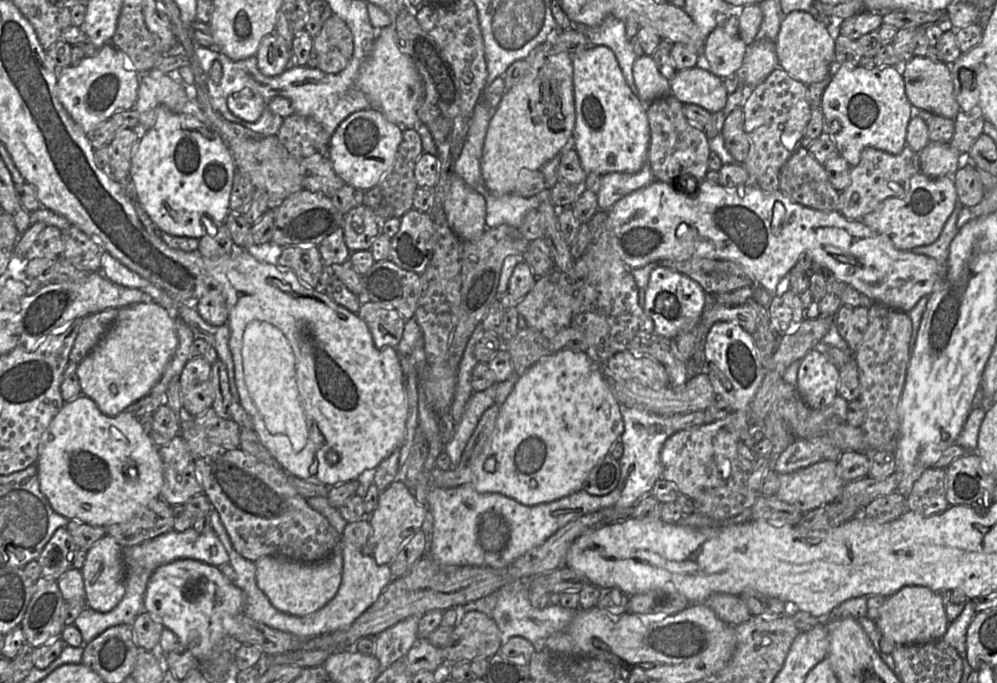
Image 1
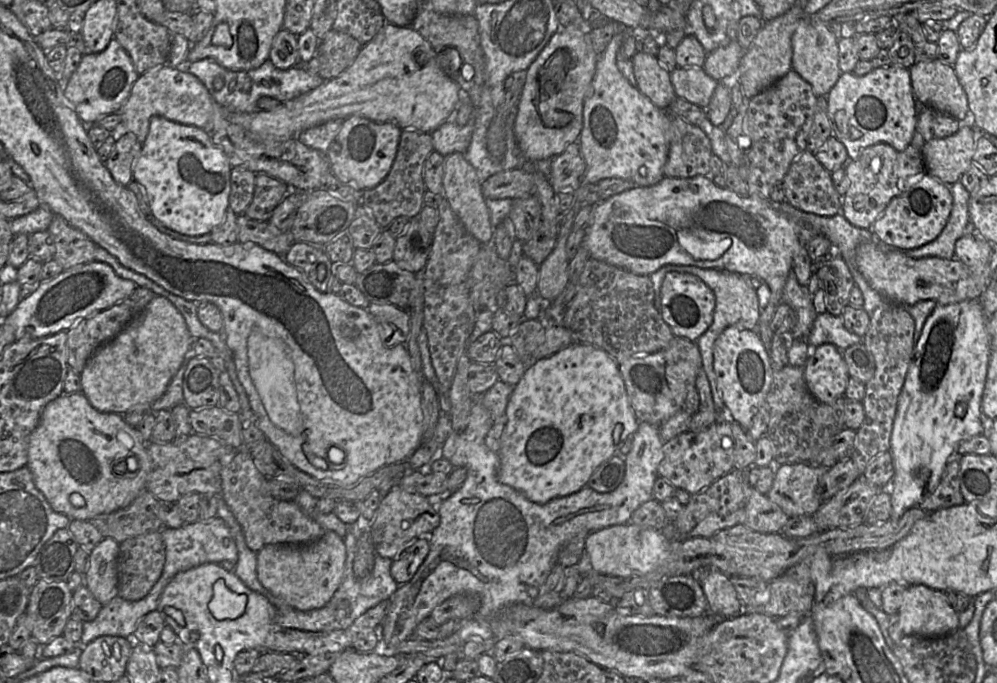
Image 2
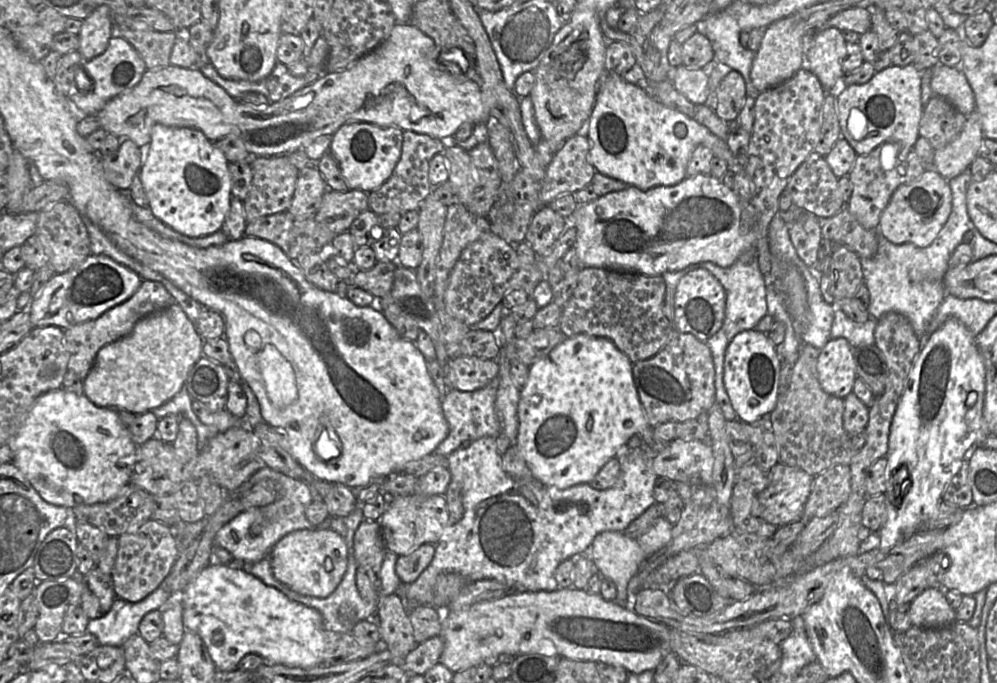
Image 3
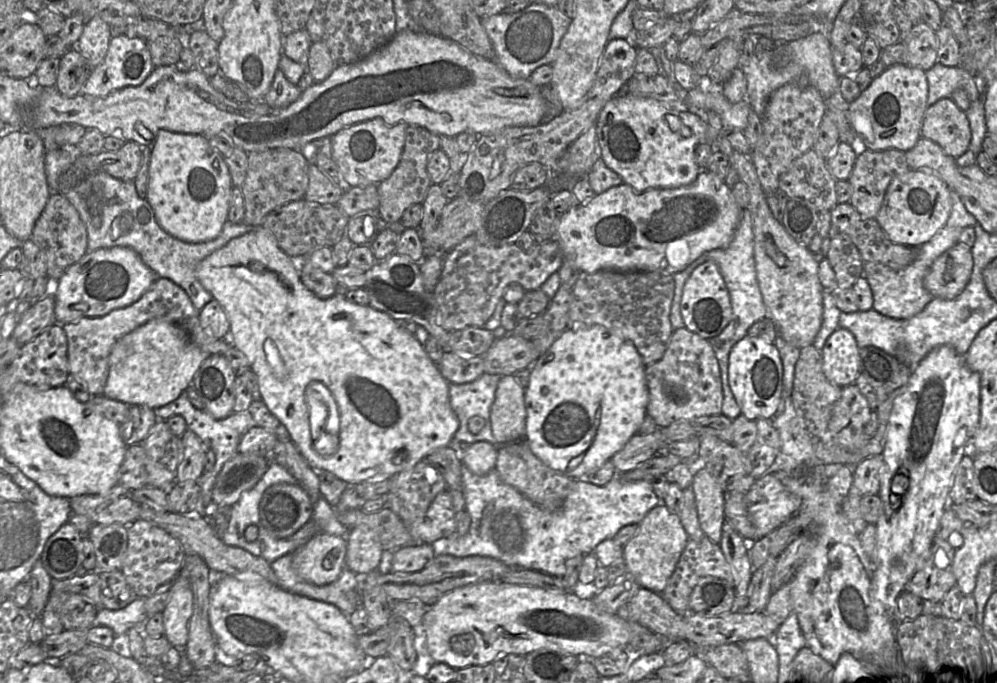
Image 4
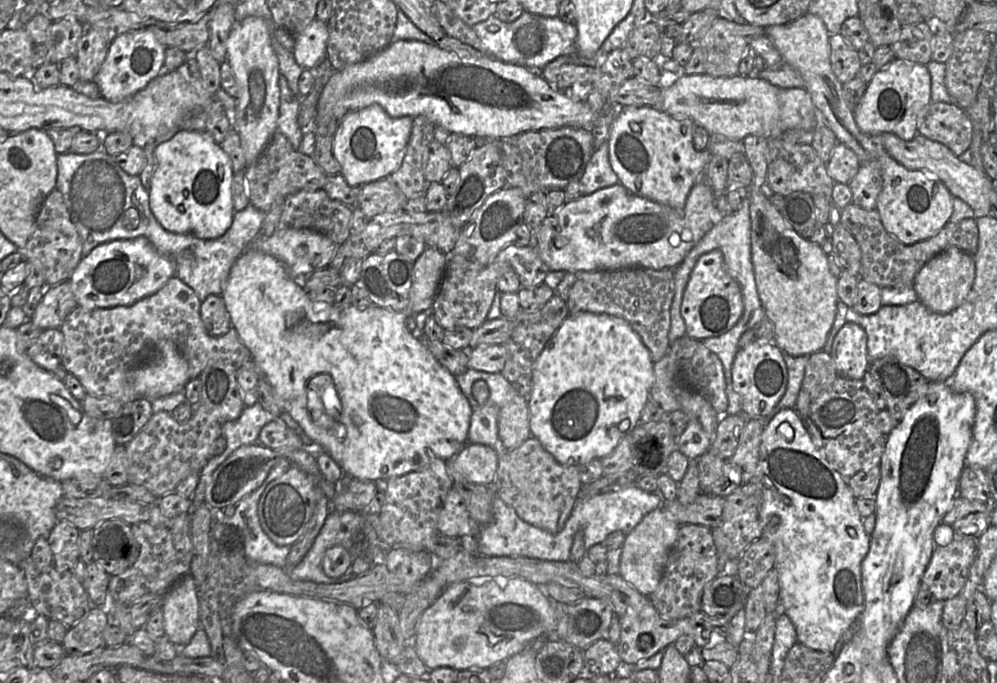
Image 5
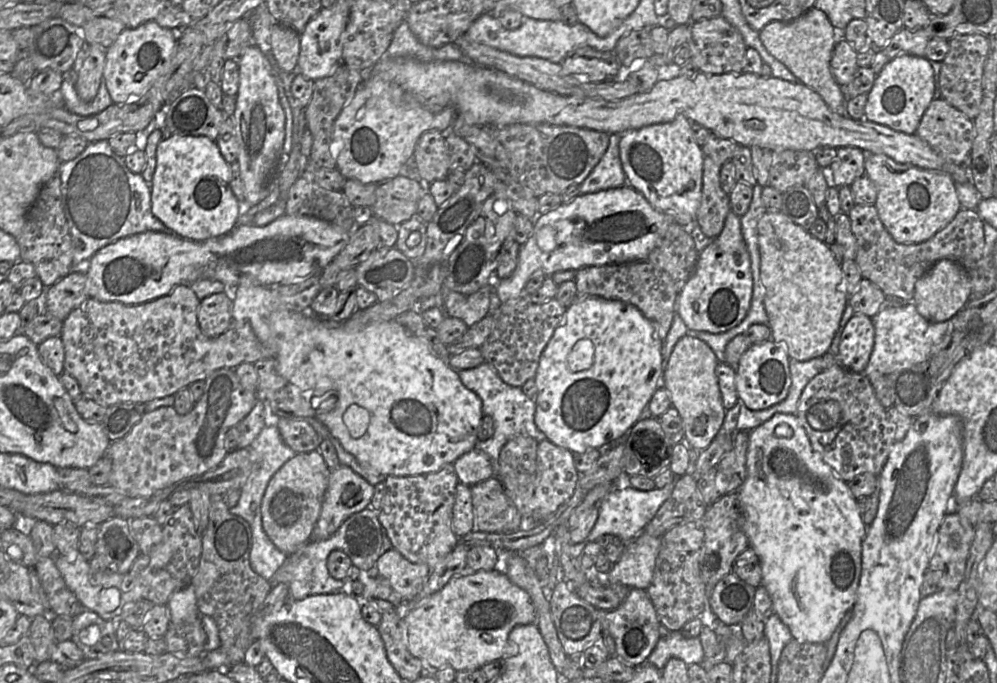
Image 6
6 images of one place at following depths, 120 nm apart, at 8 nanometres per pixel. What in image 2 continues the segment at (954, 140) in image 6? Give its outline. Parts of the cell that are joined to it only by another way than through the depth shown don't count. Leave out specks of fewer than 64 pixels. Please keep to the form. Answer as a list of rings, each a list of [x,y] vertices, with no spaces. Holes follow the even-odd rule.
[[[927,106],[918,114],[916,131],[929,141],[955,134],[962,124],[956,118]]]

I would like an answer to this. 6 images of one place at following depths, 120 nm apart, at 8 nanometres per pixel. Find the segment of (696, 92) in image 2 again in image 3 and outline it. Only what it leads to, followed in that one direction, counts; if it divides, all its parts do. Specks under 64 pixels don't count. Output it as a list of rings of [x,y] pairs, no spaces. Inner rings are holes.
[[[678,66],[672,69],[670,80],[675,89],[694,105],[709,102],[707,69]]]

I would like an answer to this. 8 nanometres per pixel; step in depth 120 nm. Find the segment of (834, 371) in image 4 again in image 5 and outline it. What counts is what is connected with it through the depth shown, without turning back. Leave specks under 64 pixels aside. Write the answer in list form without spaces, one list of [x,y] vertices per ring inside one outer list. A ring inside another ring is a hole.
[[[847,321],[834,337],[830,356],[838,375],[862,380],[868,370],[865,330],[860,325]]]

